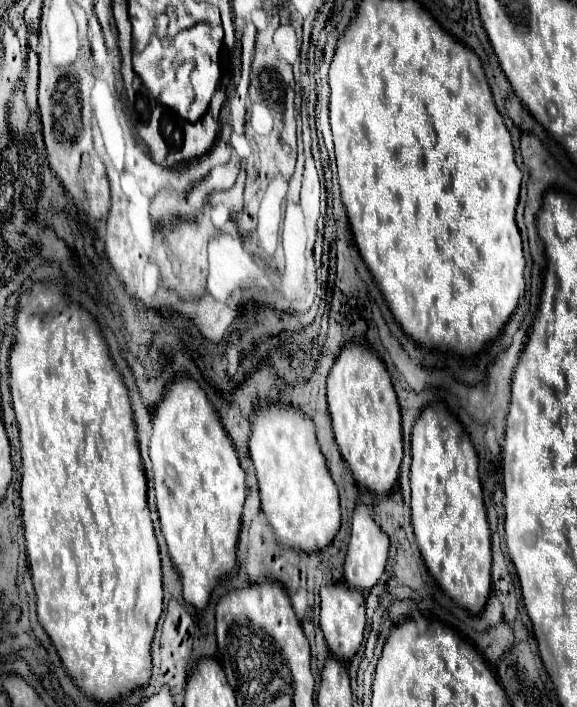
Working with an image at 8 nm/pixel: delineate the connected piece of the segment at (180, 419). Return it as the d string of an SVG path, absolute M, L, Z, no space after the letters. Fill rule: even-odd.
M179 377L169 383L163 399L157 403L153 413L153 433L149 441L149 455L155 475L155 495L157 511L161 521L161 531L167 541L169 555L175 569L183 581L183 597L197 609L203 609L217 581L237 567L237 537L241 529L241 511L245 503L245 471L239 465L235 447L223 429L215 407L203 393L197 381L189 377Z

